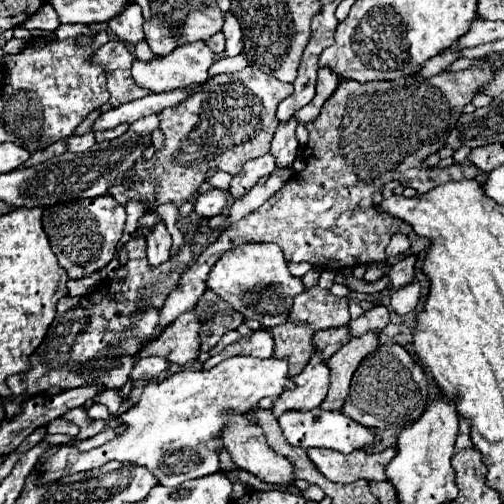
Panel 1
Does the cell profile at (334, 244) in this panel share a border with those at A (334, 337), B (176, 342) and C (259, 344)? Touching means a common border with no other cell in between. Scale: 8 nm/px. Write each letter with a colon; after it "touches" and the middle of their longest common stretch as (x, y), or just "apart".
A: apart
B: touches (171, 322)
C: apart

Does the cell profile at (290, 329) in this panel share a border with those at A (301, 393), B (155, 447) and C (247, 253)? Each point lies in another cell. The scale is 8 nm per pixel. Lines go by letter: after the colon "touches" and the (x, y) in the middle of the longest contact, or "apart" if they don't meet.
A: touches (305, 365)
B: touches (288, 364)
C: touches (278, 324)

